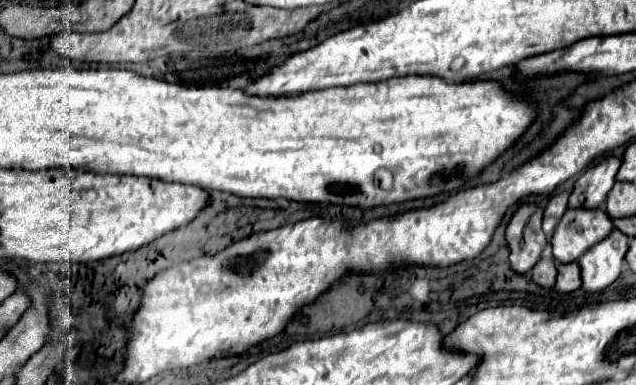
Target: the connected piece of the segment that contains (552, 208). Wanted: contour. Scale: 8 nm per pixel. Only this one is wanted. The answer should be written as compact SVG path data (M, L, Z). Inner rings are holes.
M557 191L557 193L549 199L549 203L547 203L547 207L545 207L545 217L561 219L563 213L565 213L565 209L567 209L567 199L569 199L569 193L567 193L567 191Z

